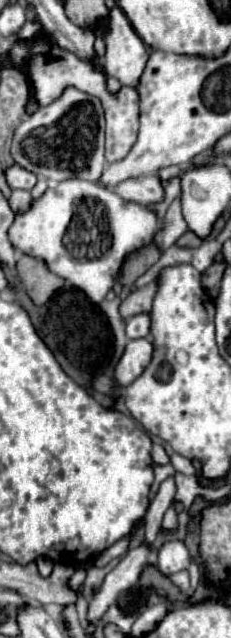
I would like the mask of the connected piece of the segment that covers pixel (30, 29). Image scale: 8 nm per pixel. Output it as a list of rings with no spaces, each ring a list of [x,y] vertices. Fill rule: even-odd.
[[[35,19],[35,21],[27,21],[23,27],[21,27],[21,31],[19,31],[19,37],[21,39],[31,39],[37,31],[41,31],[43,27],[41,27],[41,23],[39,23],[39,19]]]

